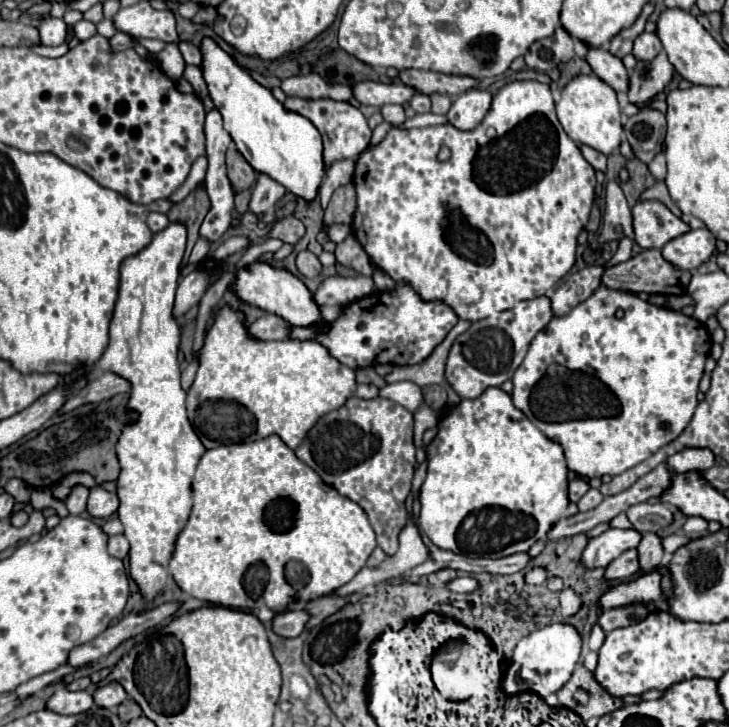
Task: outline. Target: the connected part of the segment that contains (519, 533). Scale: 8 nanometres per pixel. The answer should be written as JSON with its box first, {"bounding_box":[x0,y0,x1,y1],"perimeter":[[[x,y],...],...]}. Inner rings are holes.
{"bounding_box":[420,387,568,559],"perimeter":[[[490,387],[478,399],[462,399],[440,417],[438,433],[426,447],[428,473],[420,489],[420,529],[428,539],[446,551],[466,557],[500,559],[528,551],[540,541],[568,507],[568,469],[564,451],[514,407],[511,395],[500,387]],[[488,507],[500,507],[508,513],[482,513]]]}

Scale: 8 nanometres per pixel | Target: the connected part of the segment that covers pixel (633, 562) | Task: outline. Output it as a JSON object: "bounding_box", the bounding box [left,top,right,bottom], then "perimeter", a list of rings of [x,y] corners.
{"bounding_box":[606,549,640,581],"perimeter":[[[628,549],[626,553],[622,553],[618,559],[614,559],[606,567],[606,579],[624,581],[624,579],[632,577],[638,569],[640,569],[640,565],[638,565],[638,551],[636,549]]]}

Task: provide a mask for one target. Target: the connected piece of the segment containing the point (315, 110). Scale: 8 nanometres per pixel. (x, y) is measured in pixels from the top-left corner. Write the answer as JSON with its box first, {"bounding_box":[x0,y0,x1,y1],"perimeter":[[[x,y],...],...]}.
{"bounding_box":[284,97,372,167],"perimeter":[[[292,97],[292,101],[284,101],[284,107],[288,111],[294,111],[294,113],[308,117],[316,125],[316,129],[320,131],[320,135],[324,139],[324,163],[326,163],[326,167],[332,161],[338,161],[338,159],[354,159],[370,143],[372,131],[366,123],[364,115],[348,103],[340,103],[340,101],[332,101],[332,99],[306,101],[306,99],[300,99],[300,97]]]}

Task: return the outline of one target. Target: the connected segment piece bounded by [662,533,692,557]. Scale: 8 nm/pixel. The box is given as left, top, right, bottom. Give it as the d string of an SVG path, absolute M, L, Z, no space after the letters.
M678 533L678 535L668 535L662 539L662 545L664 545L664 551L666 551L666 557L672 557L676 553L676 549L680 549L682 545L688 545L692 541L690 535L684 535L684 533Z

